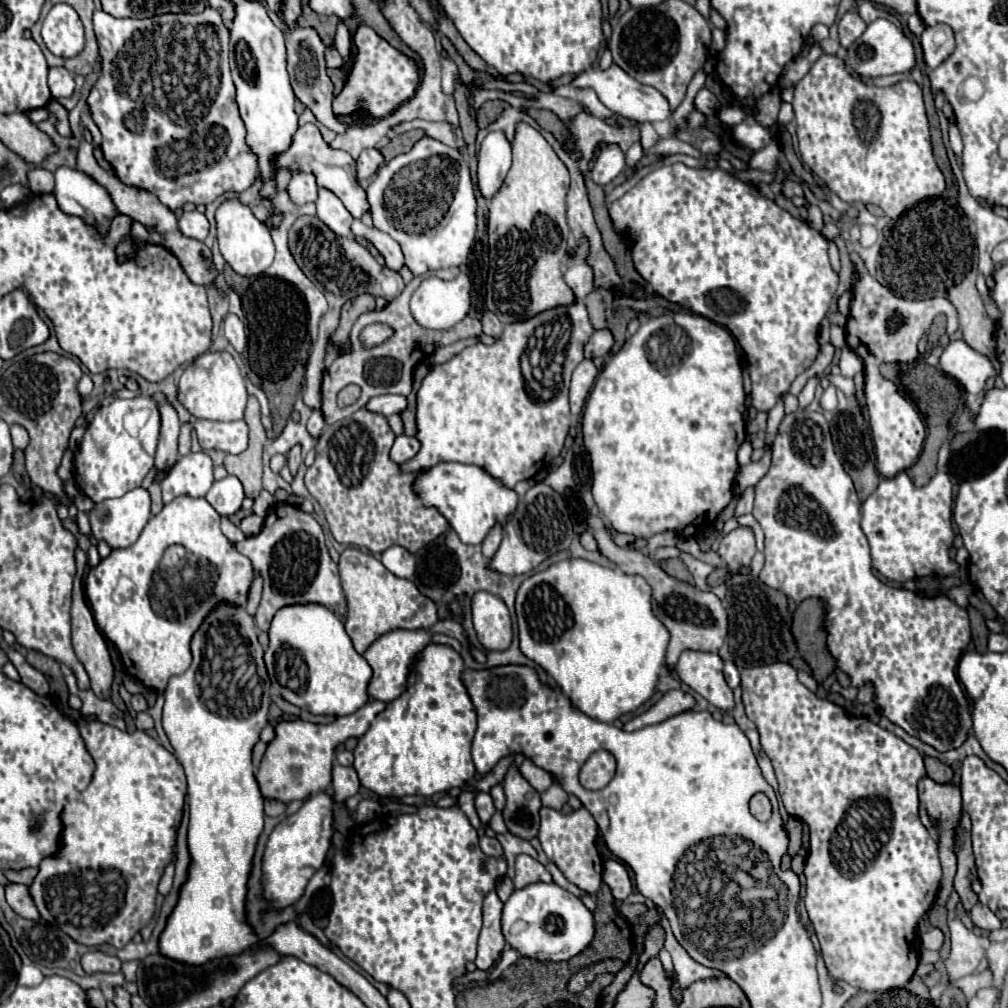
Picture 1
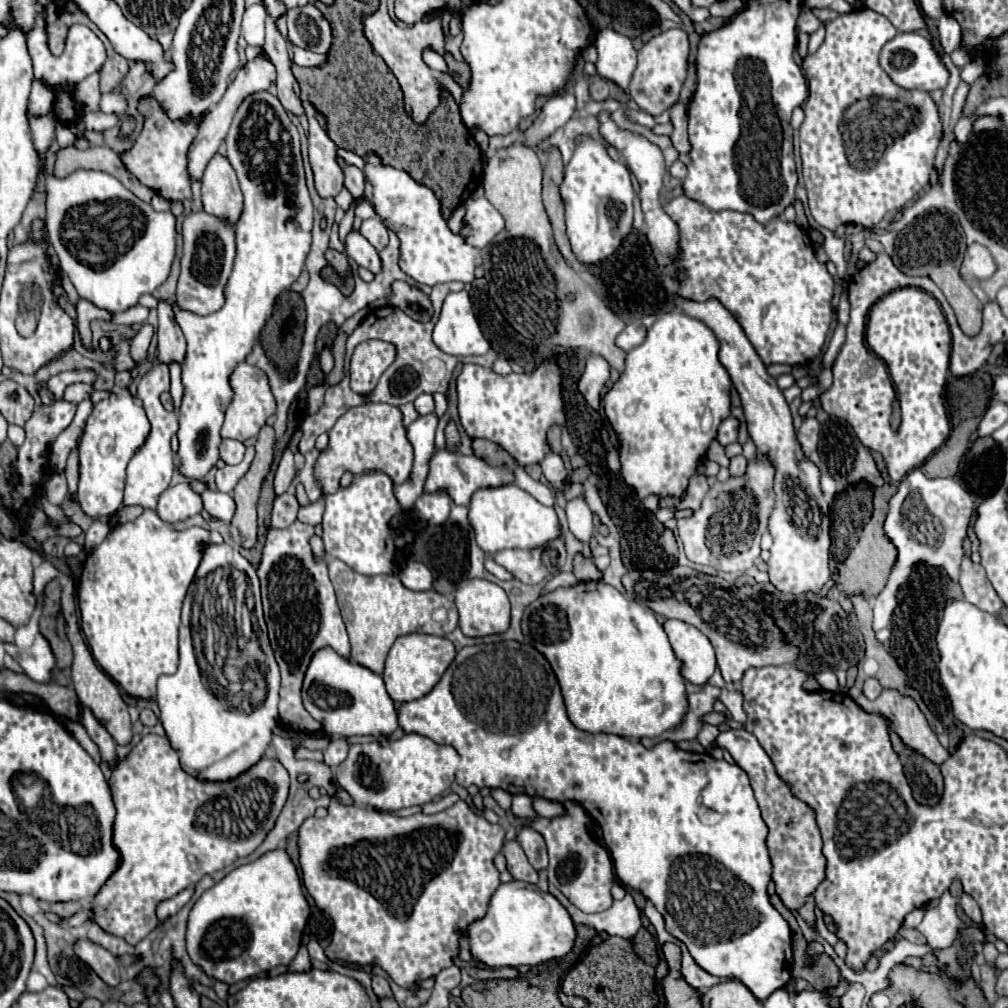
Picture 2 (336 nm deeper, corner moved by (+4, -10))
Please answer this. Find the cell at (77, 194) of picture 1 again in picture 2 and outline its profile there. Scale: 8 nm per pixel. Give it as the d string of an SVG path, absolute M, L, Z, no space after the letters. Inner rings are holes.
M81 170L73 172L73 176L67 178L55 178L47 174L45 180L45 224L49 240L55 248L57 258L61 260L61 270L69 276L81 298L113 314L125 312L137 306L137 300L143 294L151 294L167 280L171 262L175 258L175 216L171 212L155 212L147 202L139 200L115 176L107 172Z

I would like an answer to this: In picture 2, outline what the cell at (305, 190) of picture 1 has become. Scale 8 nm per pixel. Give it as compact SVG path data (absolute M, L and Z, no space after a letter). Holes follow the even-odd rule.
M303 102L303 108L309 120L309 160L315 174L315 188L321 198L337 196L345 186L343 170L337 162L337 146L321 128L313 104Z

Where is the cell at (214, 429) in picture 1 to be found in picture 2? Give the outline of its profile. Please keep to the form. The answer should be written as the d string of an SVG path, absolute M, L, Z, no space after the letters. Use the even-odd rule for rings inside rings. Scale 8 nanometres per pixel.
M249 440L249 442L245 442L245 444L247 444L247 454L245 454L245 460L243 460L241 464L237 464L237 466L223 466L223 468L217 470L217 474L215 474L215 484L217 484L217 488L219 488L221 492L231 492L231 490L235 488L235 484L239 482L239 478L245 476L245 472L249 470L251 460L253 460L253 456L255 456L255 446L253 446L255 442Z

